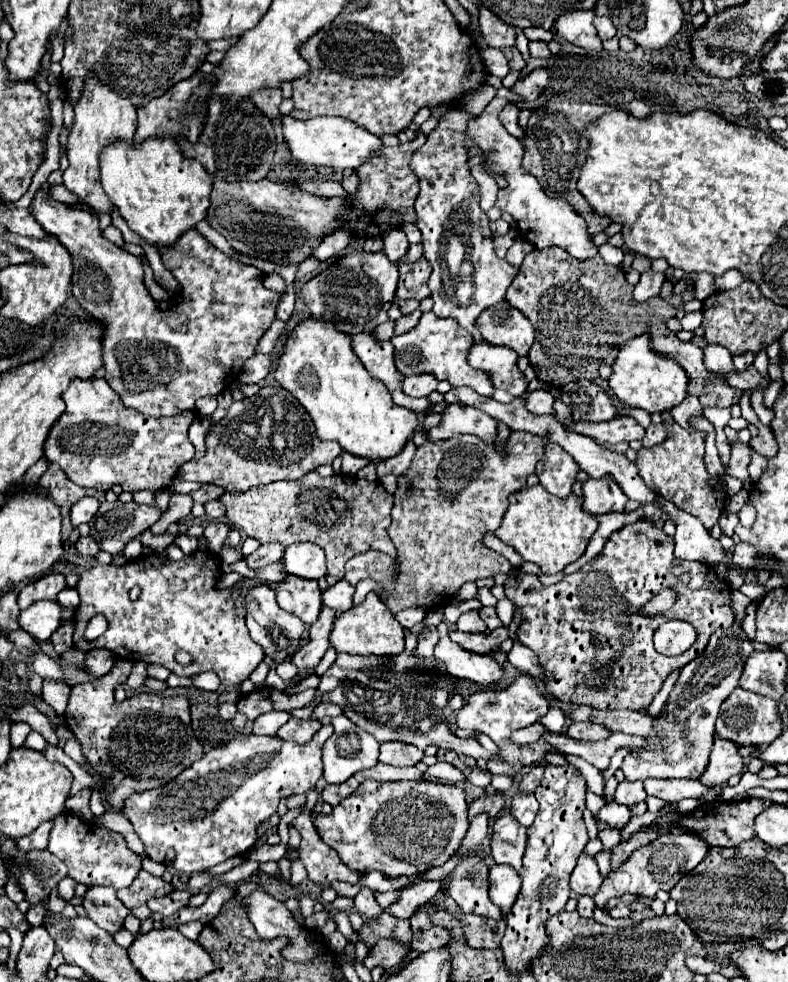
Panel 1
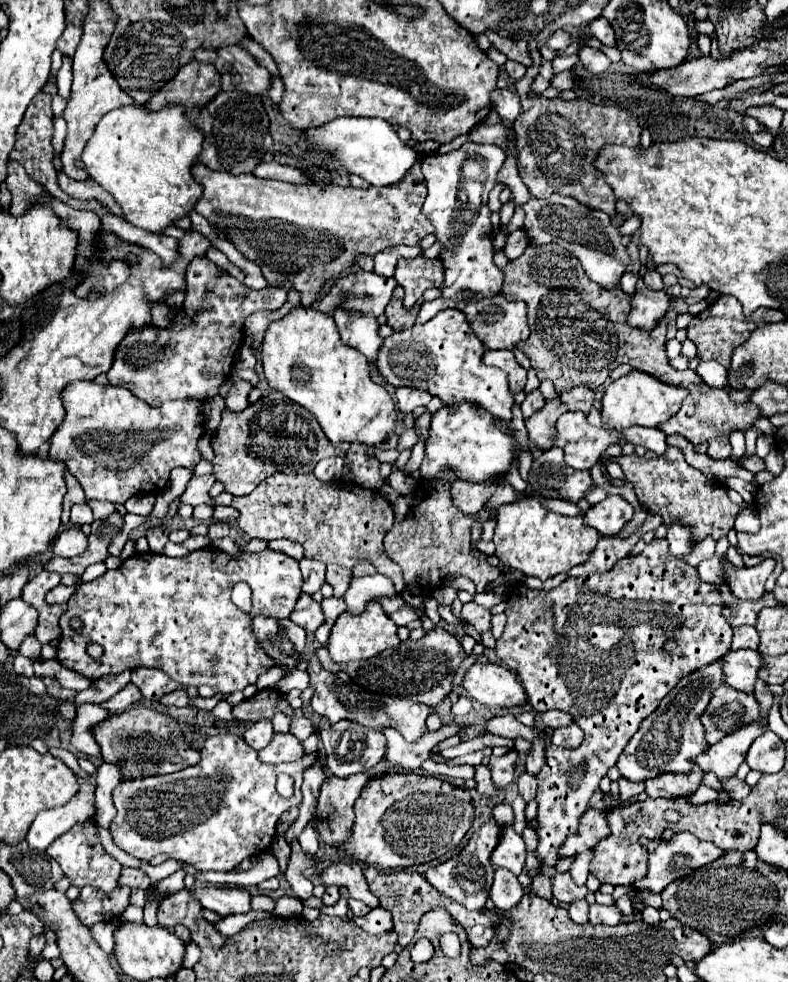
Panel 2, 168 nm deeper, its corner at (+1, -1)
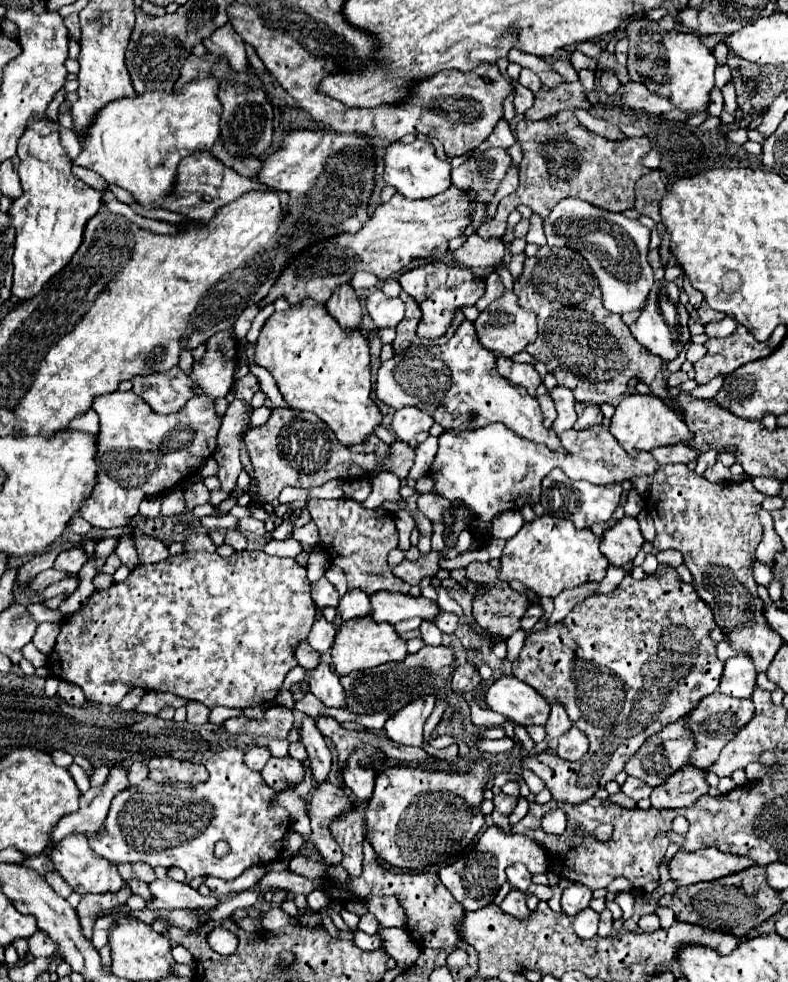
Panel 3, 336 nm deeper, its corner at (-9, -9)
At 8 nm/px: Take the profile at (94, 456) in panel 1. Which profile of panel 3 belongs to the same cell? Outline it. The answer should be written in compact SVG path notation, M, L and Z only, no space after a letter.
M113 391L93 399L93 409L99 415L101 431L97 435L97 483L93 493L81 503L81 517L87 519L93 527L125 527L131 517L137 515L139 503L151 495L165 495L177 483L193 477L203 461L215 453L215 433L219 431L219 421L213 401L209 397L193 397L183 411L171 415L157 415L139 395L133 391L121 393Z

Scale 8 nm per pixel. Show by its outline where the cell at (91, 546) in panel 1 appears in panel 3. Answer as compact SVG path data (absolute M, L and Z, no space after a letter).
M71 547L65 549L57 555L55 559L55 569L69 571L69 573L79 573L79 569L87 563L87 553L83 547Z

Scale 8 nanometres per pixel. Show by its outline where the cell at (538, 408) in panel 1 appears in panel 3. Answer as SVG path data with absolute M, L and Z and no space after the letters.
M539 395L537 401L539 401L541 411L543 411L543 425L545 425L545 427L551 427L553 419L555 419L555 405L553 405L553 399L551 399L549 395Z

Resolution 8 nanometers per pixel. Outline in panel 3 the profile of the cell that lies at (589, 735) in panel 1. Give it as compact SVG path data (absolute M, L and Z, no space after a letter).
M571 727L563 737L559 737L557 755L567 761L579 761L589 751L589 739L577 727Z

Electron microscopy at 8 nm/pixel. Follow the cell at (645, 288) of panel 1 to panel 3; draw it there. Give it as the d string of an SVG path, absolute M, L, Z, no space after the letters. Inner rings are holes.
M657 281L647 297L647 305L643 307L643 313L639 315L639 323L635 321L631 325L631 333L635 335L637 341L649 341L653 339L653 353L663 357L665 361L671 361L677 357L677 353L681 351L681 347L689 341L689 333L685 329L685 325L679 327L679 321L675 321L675 325L667 325L663 315L661 315L661 309L659 309L659 301L661 299L671 299L671 303L675 305L677 309L677 317L683 317L681 321L687 323L685 319L685 313L681 309L681 303L679 303L679 289L661 289L659 283L669 283L669 281ZM679 329L683 329L679 333ZM687 337L687 339L683 339Z

